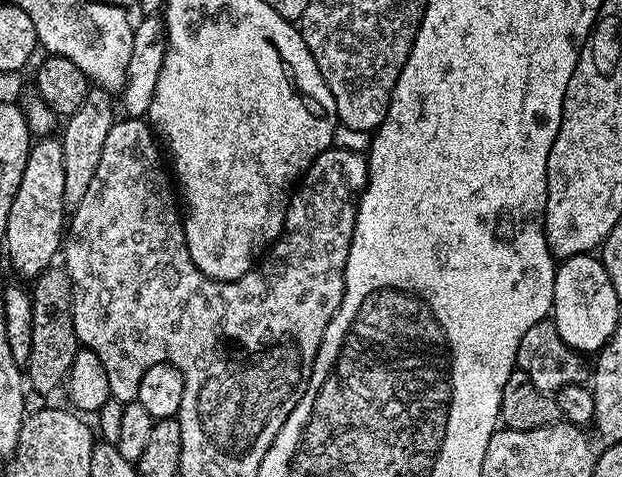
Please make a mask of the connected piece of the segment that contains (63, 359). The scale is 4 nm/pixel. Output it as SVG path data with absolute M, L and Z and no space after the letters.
M60 265L48 266L41 275L31 282L31 356L27 363L27 382L41 394L49 394L57 385L66 381L72 361L75 360L79 343L73 327L73 289L69 274Z

